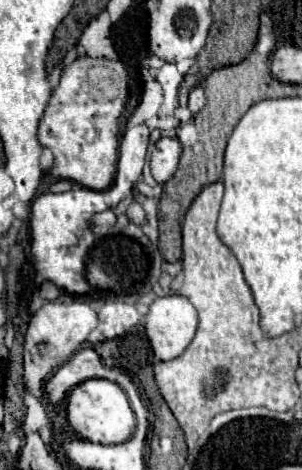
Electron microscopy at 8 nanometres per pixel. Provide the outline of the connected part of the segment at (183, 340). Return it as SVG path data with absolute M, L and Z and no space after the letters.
M167 295L167 297L157 297L151 303L149 315L145 319L145 333L149 337L151 349L157 359L169 361L169 359L175 359L177 355L181 355L187 349L187 345L191 343L195 331L197 331L197 311L187 297Z

